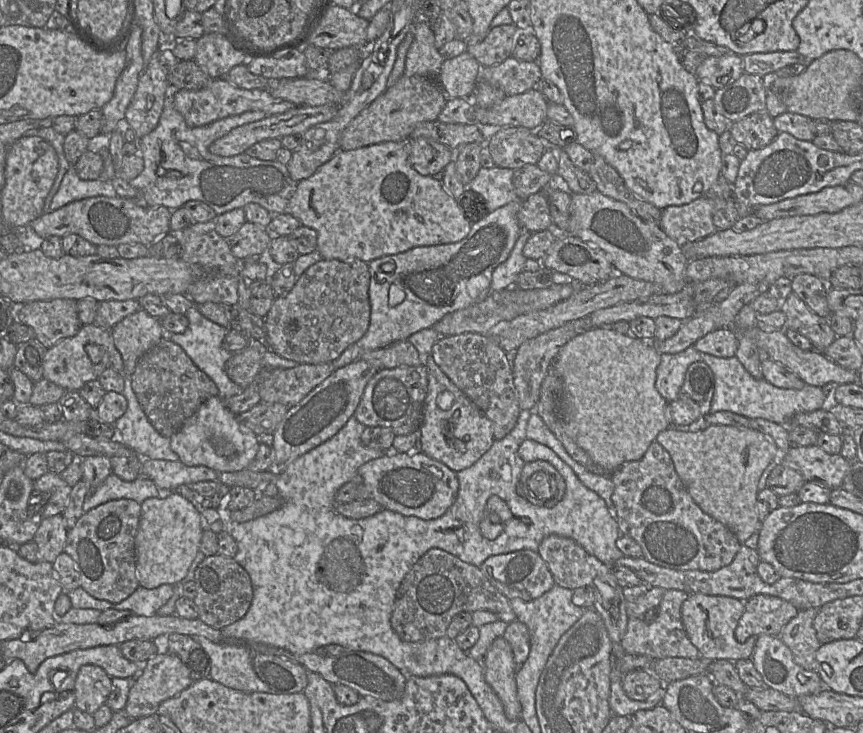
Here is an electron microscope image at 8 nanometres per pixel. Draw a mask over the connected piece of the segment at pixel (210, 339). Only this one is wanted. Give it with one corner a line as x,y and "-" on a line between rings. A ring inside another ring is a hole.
192,306
185,316
189,321
187,329
181,334
174,334
171,341
179,345
193,363
215,383
222,400
240,394
244,389
233,382
225,371
226,362
237,353
225,349
223,345
229,329
204,317
196,306

